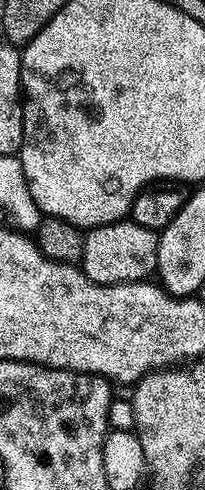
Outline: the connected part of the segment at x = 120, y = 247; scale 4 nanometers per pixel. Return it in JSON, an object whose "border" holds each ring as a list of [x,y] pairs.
{"border":[[[131,219],[99,225],[97,229],[84,233],[82,268],[85,275],[99,285],[125,285],[131,281],[148,281],[156,271],[159,242],[157,230],[142,227]]]}

